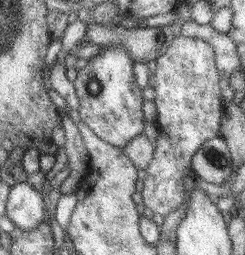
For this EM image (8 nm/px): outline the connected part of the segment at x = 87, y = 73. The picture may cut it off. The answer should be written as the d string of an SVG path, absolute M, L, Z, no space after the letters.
M102 46L101 52L90 56L87 62L73 82L79 98L78 114L99 140L123 149L129 140L143 132L145 122L141 108L143 98L132 73L135 61L123 46Z

